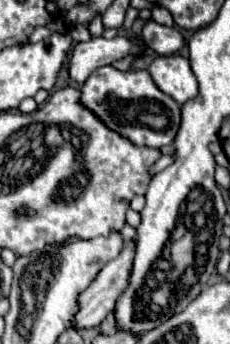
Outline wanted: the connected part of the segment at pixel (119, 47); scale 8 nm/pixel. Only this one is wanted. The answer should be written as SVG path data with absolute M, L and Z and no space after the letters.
M132 34L108 38L90 38L88 42L78 42L68 56L68 76L70 82L82 84L96 68L104 64L112 64L114 60L124 58L126 54L140 56L140 44Z

